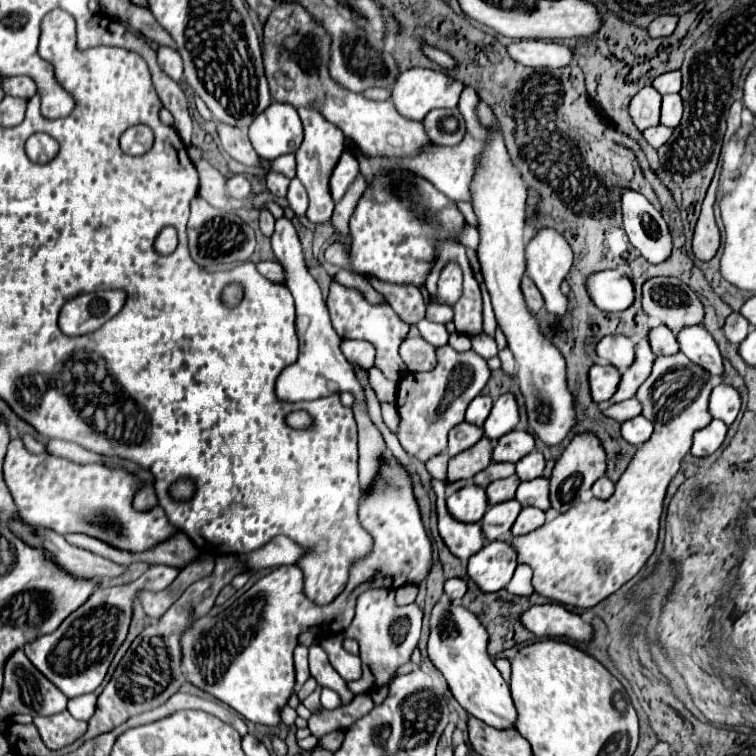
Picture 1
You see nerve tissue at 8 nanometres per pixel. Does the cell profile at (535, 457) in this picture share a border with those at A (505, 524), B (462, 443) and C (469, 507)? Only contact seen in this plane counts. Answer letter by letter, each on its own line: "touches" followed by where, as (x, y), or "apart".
A: apart
B: apart
C: apart

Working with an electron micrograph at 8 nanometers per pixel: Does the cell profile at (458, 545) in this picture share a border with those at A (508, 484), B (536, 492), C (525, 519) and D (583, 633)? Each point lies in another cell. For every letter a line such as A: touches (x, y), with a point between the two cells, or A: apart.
A: apart
B: apart
C: apart
D: apart

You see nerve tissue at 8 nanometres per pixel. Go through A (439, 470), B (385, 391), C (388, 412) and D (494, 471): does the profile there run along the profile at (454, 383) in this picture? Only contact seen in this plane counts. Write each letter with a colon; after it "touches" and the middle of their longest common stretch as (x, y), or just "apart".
A: touches (435, 455)
B: touches (396, 392)
C: touches (398, 416)
D: apart

